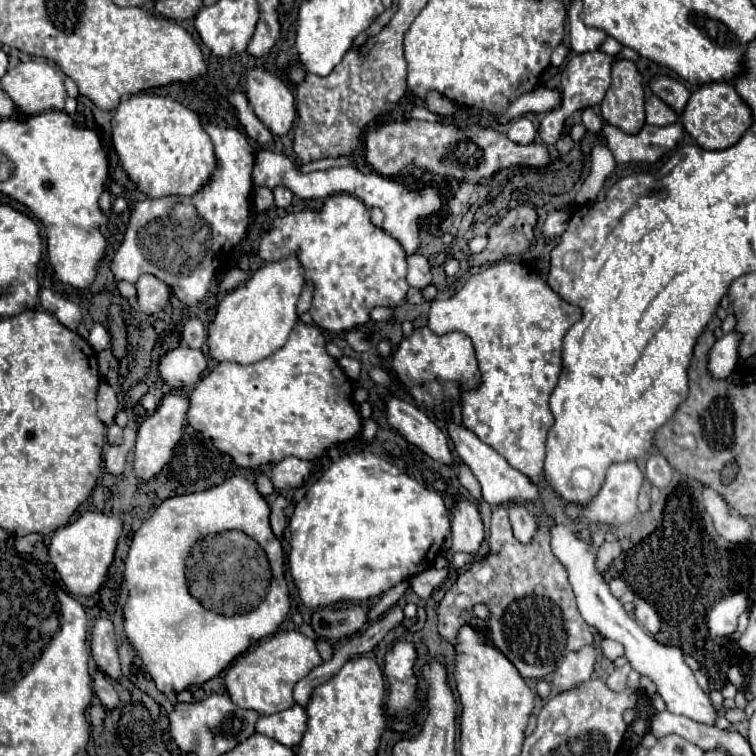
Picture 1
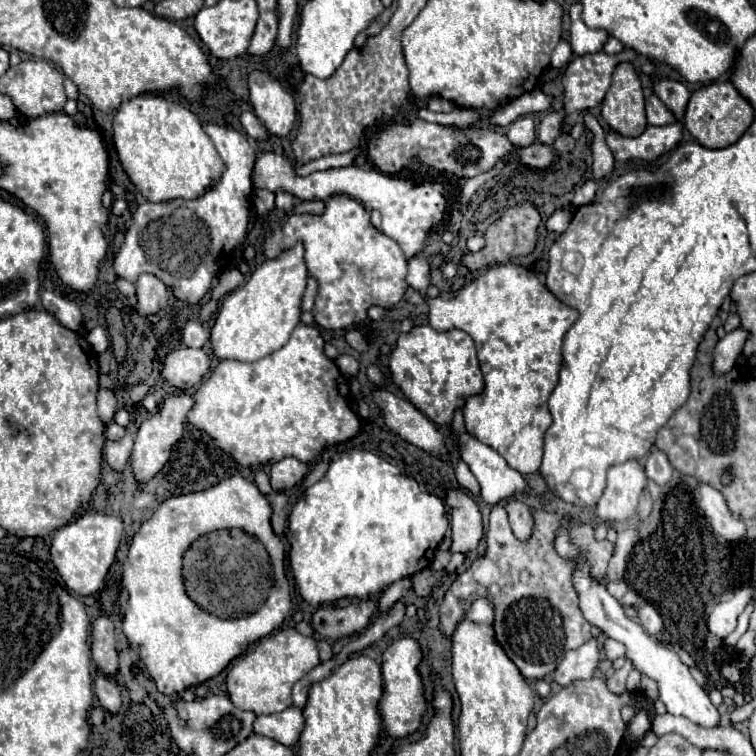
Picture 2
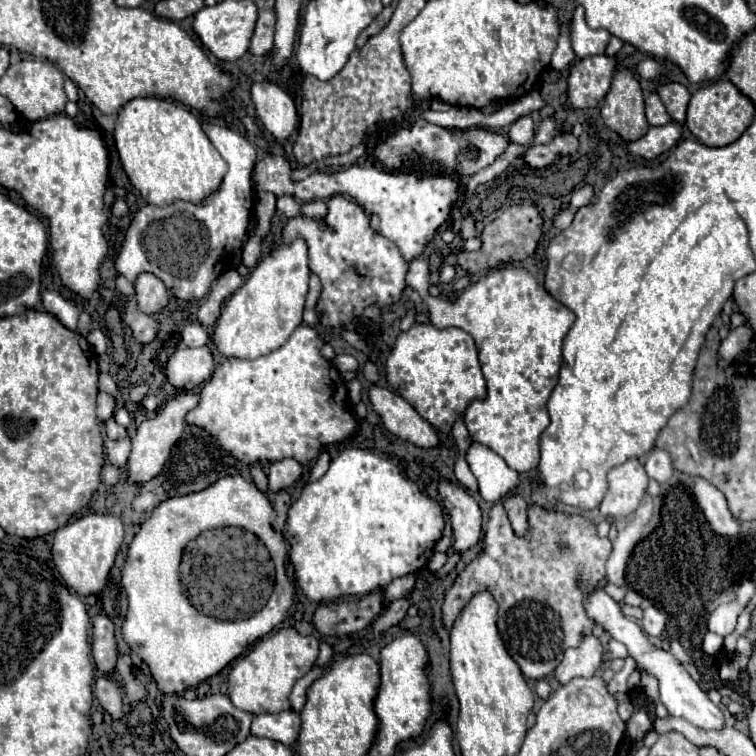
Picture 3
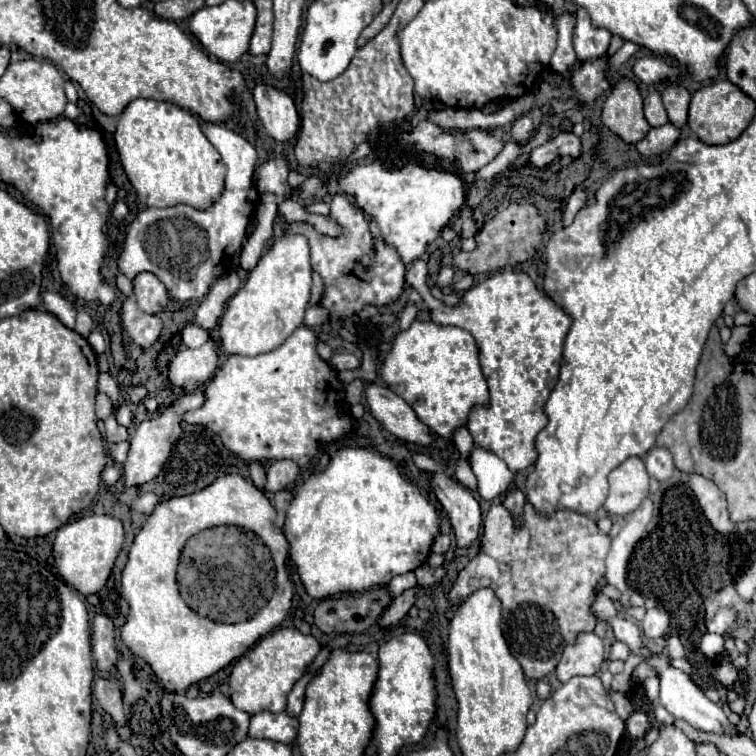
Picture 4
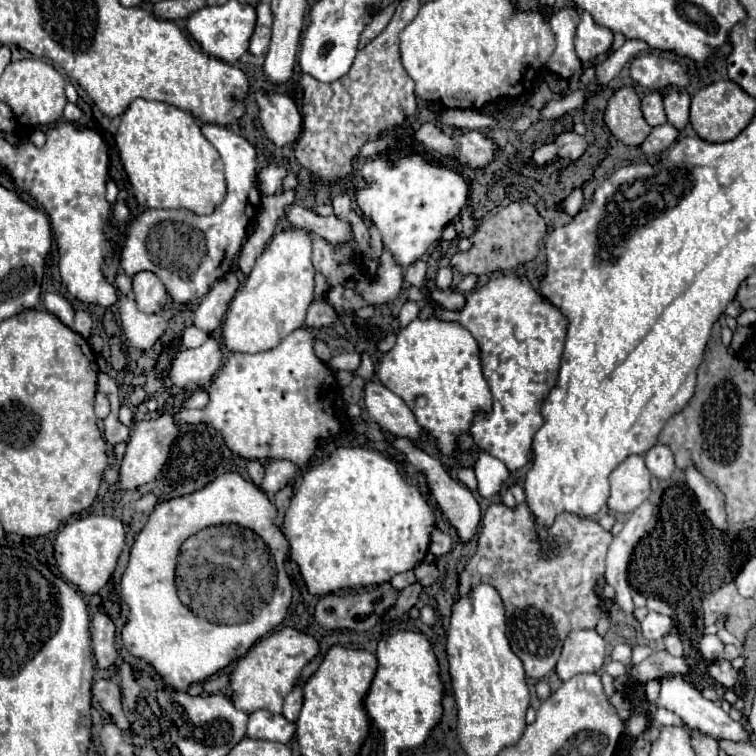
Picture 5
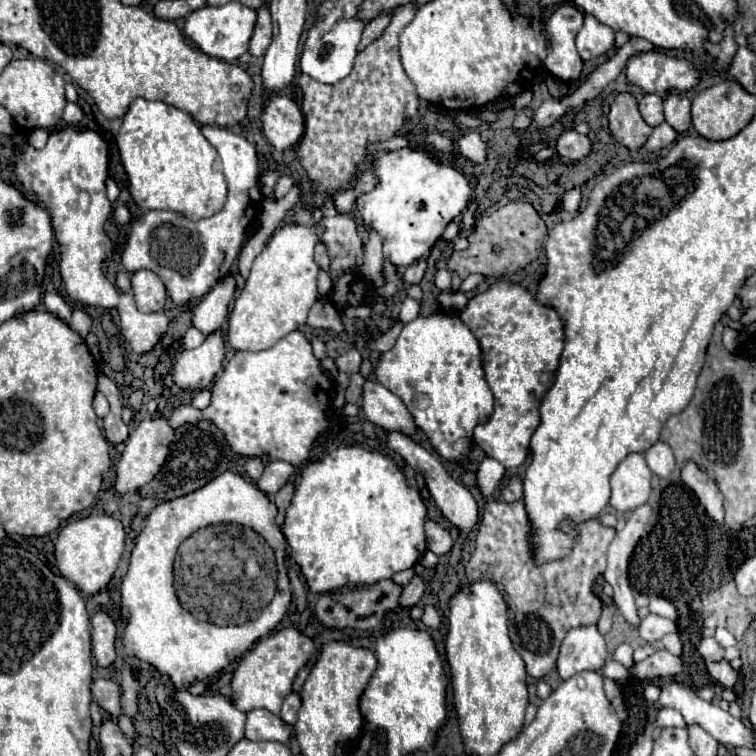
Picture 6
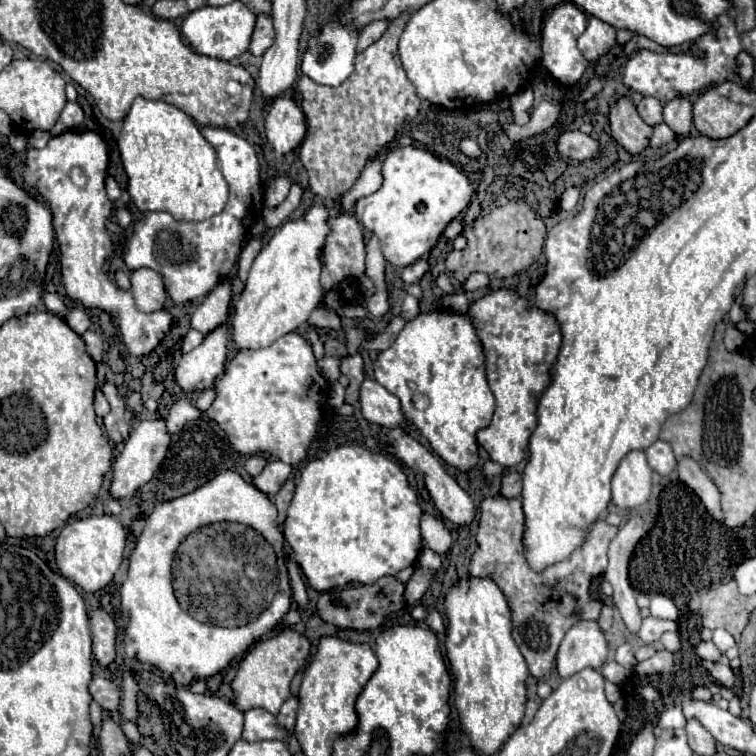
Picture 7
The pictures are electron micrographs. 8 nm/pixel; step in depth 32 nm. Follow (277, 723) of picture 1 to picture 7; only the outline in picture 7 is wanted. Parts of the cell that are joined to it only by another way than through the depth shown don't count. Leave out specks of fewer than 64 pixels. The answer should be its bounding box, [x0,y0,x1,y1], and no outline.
[242,708,288,742]

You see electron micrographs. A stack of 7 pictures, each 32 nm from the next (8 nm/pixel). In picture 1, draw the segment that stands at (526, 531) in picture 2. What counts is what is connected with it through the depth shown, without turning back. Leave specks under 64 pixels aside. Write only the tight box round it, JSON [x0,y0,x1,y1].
[508,504,538,544]

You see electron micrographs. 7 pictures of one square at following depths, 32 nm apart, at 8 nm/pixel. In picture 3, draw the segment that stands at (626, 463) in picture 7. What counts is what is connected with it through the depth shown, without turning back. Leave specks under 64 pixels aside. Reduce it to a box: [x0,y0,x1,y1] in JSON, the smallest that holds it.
[600,458,648,520]

